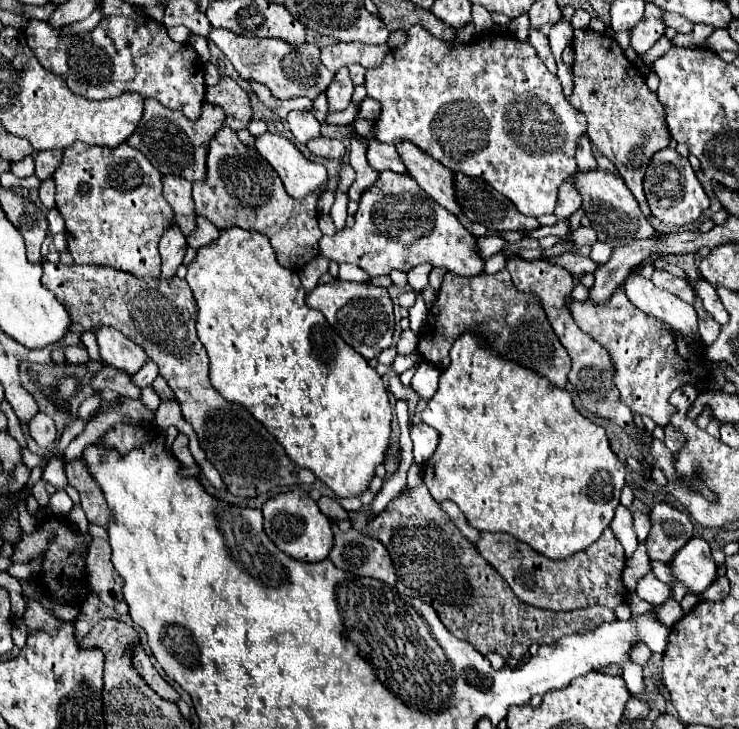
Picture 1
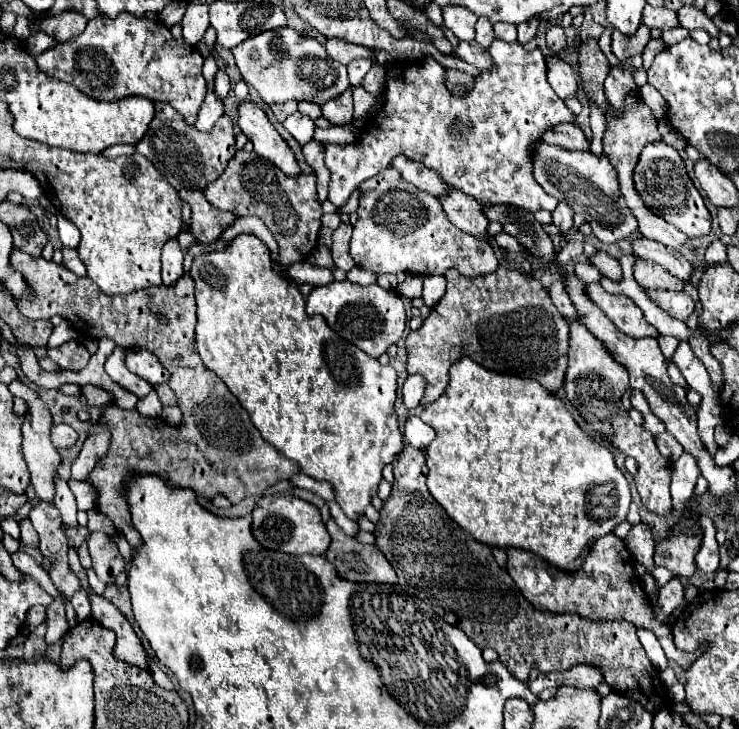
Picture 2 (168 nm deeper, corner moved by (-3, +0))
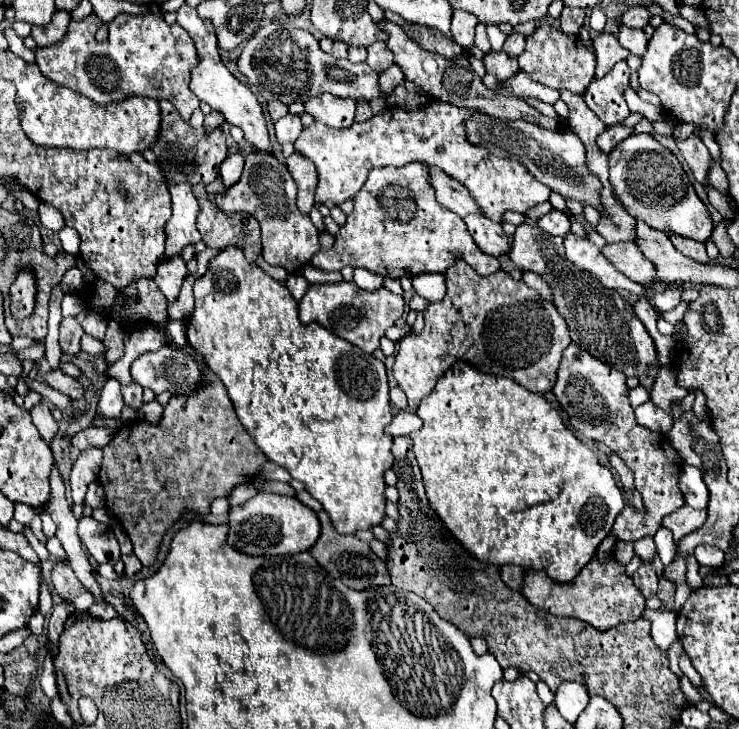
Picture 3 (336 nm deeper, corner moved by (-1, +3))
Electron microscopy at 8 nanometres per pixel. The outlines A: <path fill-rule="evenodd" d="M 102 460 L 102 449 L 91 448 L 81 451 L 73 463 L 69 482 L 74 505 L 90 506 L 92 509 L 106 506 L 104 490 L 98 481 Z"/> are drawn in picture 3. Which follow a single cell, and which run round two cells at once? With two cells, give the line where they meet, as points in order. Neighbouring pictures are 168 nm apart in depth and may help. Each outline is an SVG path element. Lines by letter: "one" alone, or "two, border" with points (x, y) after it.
A: two, border (97, 480), (95, 479), (88, 485), (84, 495), (84, 505)

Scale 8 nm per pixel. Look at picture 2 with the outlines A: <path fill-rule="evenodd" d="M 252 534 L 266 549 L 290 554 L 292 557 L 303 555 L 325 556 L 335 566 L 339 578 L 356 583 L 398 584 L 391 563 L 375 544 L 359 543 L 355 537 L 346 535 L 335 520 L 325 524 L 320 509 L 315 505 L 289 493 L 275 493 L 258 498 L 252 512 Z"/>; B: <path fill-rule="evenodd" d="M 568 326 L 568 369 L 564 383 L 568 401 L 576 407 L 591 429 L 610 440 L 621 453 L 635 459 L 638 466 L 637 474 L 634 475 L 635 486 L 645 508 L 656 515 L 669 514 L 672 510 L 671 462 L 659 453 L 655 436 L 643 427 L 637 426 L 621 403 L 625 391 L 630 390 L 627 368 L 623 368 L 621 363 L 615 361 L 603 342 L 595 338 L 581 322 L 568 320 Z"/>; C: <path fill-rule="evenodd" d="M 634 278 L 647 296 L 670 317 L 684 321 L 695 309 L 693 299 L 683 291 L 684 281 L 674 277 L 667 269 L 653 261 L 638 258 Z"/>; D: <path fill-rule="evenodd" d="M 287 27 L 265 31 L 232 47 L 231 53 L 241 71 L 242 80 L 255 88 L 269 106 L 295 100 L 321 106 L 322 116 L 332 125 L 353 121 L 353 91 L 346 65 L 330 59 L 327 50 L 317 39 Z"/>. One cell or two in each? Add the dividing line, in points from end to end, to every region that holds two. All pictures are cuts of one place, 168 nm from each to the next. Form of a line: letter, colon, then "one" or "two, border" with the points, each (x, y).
A: two, border (326, 524), (325, 527), (330, 543), (324, 555)
B: one
C: two, border (646, 290), (664, 291), (682, 291)
D: two, border (349, 85), (336, 95), (322, 105)

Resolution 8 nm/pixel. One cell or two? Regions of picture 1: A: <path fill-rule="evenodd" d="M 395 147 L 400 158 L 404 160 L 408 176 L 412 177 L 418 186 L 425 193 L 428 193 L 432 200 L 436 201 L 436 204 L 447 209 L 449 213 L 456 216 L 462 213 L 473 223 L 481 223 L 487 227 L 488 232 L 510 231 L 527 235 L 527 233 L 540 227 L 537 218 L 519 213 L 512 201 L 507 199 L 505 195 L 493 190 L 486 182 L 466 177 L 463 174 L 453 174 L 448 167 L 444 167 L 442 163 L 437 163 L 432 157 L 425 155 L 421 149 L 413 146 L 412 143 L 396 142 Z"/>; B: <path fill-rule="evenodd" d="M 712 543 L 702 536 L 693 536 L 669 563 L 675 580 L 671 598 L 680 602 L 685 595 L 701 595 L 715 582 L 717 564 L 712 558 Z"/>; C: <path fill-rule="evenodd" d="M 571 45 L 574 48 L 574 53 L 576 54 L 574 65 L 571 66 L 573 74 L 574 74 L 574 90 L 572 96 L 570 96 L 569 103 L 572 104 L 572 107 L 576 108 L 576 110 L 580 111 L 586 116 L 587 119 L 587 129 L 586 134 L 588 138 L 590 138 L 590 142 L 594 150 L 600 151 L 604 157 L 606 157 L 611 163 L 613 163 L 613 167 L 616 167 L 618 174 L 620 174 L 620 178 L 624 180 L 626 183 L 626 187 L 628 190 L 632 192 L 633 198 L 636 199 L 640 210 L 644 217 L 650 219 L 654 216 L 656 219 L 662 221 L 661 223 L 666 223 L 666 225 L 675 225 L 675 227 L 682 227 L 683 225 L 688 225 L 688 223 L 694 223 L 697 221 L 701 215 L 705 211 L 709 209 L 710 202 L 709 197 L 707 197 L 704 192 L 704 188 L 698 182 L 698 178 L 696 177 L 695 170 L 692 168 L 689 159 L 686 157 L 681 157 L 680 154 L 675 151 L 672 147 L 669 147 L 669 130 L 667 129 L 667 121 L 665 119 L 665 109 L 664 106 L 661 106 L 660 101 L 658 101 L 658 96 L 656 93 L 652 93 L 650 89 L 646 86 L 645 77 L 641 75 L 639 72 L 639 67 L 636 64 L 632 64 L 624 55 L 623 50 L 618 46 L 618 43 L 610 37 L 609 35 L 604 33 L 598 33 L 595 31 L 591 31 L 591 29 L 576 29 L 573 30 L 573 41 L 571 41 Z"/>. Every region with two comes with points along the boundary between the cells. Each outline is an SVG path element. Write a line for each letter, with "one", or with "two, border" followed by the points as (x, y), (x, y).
A: two, border (455, 174), (453, 180), (454, 191), (461, 212)
B: one
C: two, border (668, 147), (664, 146), (649, 159), (643, 174), (642, 189), (652, 215)

